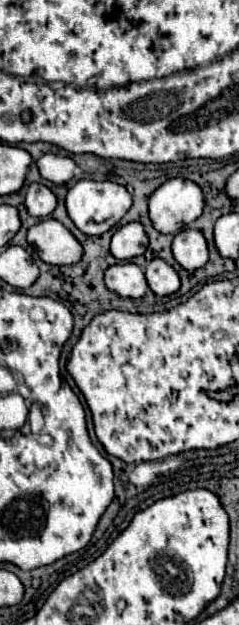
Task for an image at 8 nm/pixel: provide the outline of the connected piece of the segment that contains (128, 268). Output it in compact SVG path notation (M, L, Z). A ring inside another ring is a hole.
M115 263L105 271L105 285L121 297L143 297L147 291L147 279L135 263Z

